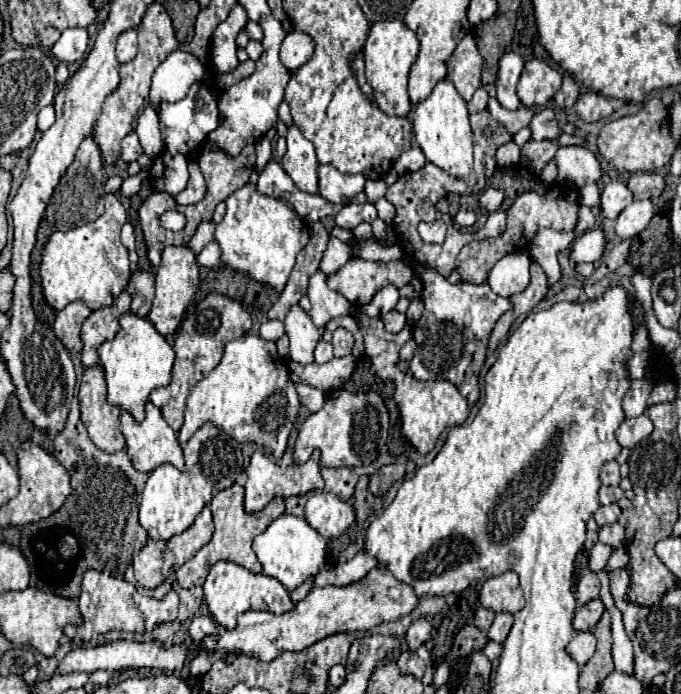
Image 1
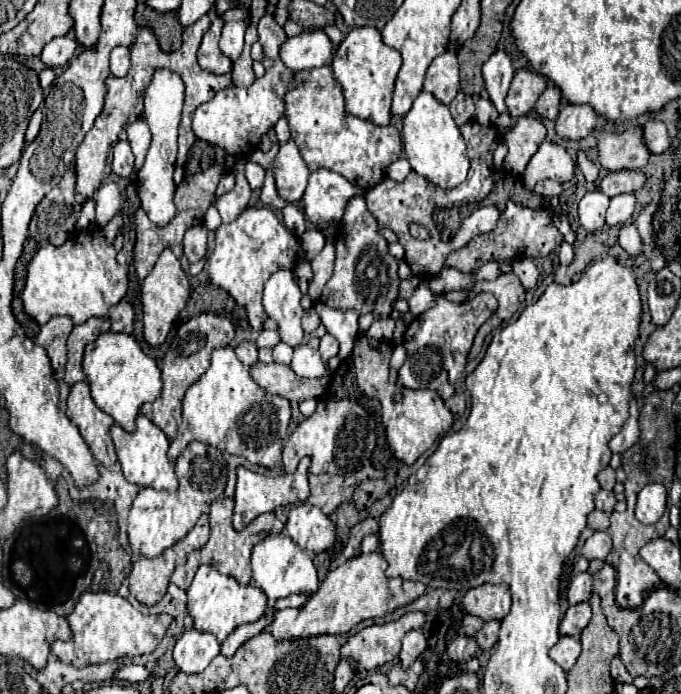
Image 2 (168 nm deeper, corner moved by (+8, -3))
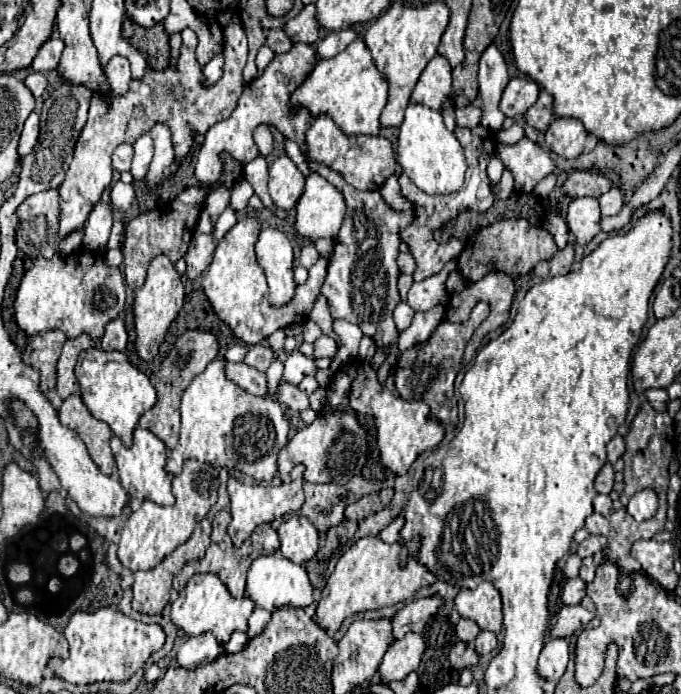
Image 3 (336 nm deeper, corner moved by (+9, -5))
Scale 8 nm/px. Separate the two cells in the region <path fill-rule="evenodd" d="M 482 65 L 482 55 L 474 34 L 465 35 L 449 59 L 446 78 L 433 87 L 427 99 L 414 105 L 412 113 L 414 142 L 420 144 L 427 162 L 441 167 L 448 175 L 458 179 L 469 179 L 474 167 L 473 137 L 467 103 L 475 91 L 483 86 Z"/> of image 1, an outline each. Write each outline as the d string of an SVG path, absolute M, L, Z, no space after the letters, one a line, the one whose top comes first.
M468 34L461 39L448 62L449 78L465 101L473 98L473 94L482 87L483 59L476 45L474 34Z
M449 78L441 79L429 97L414 105L412 126L414 142L420 144L427 162L458 179L469 179L474 167L473 137L467 101L461 97Z

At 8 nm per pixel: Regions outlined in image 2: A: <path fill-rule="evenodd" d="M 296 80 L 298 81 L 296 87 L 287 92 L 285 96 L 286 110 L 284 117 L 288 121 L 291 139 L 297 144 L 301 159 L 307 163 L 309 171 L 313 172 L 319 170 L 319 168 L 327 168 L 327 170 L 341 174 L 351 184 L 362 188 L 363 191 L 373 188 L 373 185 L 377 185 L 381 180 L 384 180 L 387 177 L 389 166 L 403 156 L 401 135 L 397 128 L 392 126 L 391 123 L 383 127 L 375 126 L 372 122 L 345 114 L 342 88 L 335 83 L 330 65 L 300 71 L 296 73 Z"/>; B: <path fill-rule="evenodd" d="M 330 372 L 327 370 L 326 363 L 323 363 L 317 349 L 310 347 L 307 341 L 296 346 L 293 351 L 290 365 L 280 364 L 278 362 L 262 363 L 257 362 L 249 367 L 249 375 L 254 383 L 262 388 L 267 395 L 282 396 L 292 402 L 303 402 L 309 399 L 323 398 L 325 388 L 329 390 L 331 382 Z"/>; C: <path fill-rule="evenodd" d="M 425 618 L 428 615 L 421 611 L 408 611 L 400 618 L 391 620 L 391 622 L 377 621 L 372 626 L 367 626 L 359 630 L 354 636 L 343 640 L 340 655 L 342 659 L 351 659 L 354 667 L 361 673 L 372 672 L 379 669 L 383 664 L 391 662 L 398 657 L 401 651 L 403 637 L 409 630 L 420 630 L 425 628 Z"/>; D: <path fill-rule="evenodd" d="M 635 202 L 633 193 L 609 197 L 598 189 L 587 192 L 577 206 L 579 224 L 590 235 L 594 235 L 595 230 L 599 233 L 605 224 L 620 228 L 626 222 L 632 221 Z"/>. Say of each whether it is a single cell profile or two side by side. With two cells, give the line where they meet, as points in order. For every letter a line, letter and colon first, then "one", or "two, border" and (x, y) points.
A: one
B: two, border (290, 365), (301, 377), (316, 378), (328, 376)
C: one
D: two, border (610, 197), (605, 213), (606, 223)

